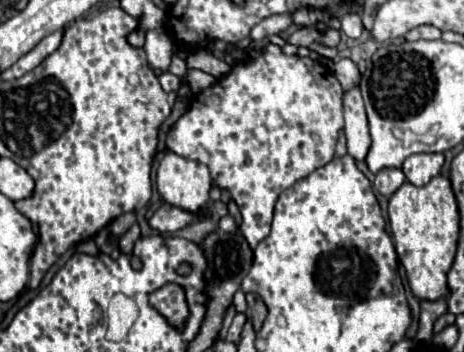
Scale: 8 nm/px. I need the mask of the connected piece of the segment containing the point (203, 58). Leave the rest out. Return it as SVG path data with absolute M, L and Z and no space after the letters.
M197 50L197 52L189 54L187 64L189 64L189 68L199 68L199 70L215 76L217 80L219 80L221 76L229 74L229 70L231 70L229 64L225 64L223 60L219 60L219 58L217 58L215 54L211 54L209 50Z

